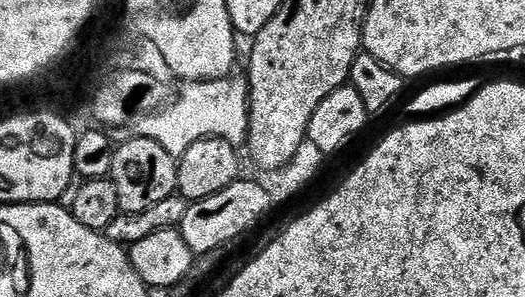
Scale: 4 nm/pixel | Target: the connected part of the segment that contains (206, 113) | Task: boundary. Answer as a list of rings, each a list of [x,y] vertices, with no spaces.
[[[244,79],[190,80],[182,83],[181,97],[174,99],[167,110],[144,117],[140,135],[159,142],[175,158],[191,150],[200,140],[222,140],[241,146],[249,138],[249,86]]]

